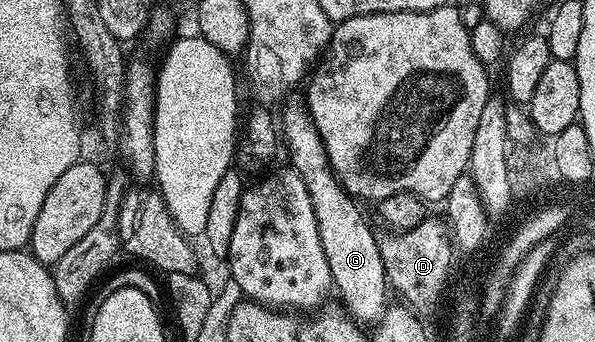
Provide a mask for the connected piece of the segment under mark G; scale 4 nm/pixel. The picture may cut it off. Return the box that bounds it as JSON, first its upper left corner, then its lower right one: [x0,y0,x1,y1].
[280,97,388,324]

